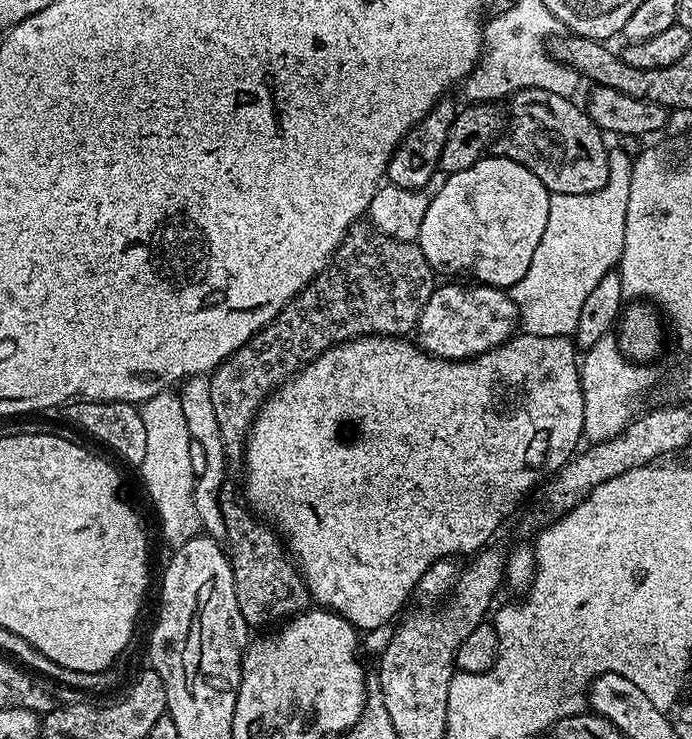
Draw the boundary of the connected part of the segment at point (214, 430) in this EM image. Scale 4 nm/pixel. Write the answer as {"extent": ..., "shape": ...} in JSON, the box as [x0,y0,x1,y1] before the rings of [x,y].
{"extent":[178,377,228,544],"shape":[[[189,377],[181,383],[178,395],[182,402],[182,414],[185,415],[186,426],[190,429],[192,439],[202,447],[206,457],[206,470],[204,474],[197,477],[195,486],[195,509],[199,514],[201,529],[205,535],[220,544],[225,541],[226,536],[225,514],[222,499],[220,500],[220,490],[224,484],[228,459],[222,442],[221,430],[218,427],[218,416],[211,403],[207,379],[205,377]]]}

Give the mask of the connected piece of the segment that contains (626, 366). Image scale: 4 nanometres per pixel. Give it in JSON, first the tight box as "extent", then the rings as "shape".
{"extent":[580,334,656,442],"shape":[[[609,334],[583,357],[580,365],[580,385],[584,391],[584,431],[592,442],[609,440],[623,432],[634,419],[632,411],[643,392],[648,392],[656,376],[649,365],[633,362],[624,355],[617,337]]]}

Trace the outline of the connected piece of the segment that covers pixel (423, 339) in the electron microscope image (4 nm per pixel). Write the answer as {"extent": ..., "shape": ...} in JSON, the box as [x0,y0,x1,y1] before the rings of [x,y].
{"extent":[415,282,520,360],"shape":[[[460,282],[444,283],[441,283],[432,291],[430,302],[426,302],[420,320],[416,324],[415,335],[418,337],[420,347],[425,352],[443,360],[472,360],[483,352],[494,350],[499,344],[504,344],[507,340],[512,339],[518,328],[520,311],[505,289],[491,288],[489,284],[479,282],[467,282],[468,284],[456,284]]]}

